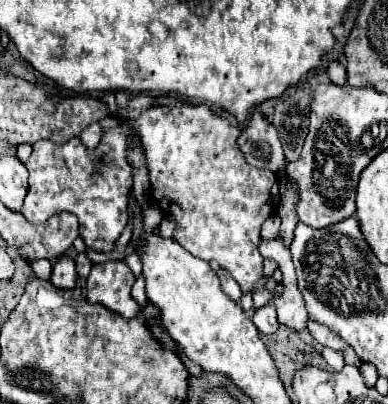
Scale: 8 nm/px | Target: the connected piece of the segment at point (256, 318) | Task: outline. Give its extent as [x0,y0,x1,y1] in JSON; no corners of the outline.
[252,305,280,335]

